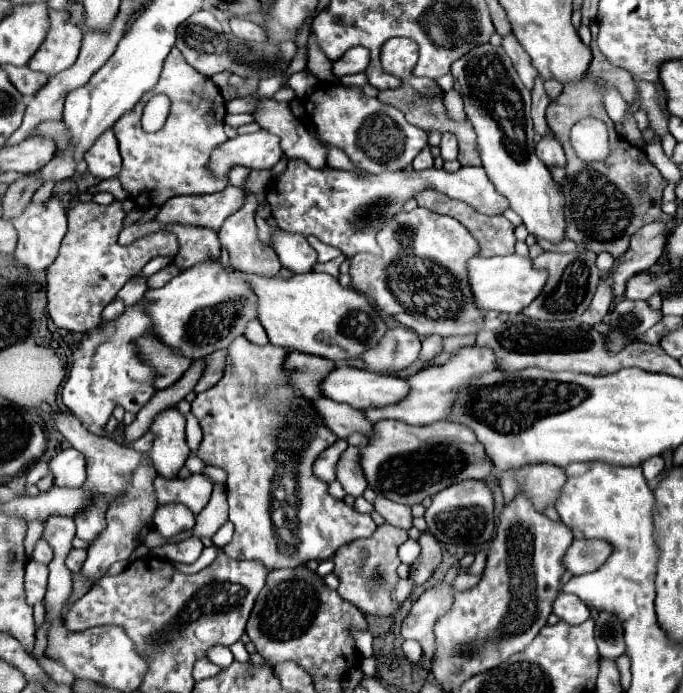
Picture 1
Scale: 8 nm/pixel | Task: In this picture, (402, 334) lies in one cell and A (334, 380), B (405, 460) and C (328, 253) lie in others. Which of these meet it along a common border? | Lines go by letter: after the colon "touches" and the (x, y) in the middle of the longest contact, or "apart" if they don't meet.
A: touches (372, 370)
B: apart
C: apart

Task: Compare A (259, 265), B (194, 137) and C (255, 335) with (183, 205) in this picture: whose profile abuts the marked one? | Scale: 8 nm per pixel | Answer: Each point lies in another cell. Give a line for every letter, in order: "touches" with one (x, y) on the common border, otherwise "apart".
A: touches (233, 213)
B: touches (194, 194)
C: apart

